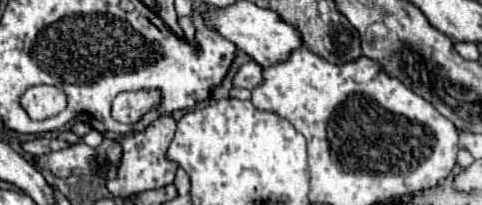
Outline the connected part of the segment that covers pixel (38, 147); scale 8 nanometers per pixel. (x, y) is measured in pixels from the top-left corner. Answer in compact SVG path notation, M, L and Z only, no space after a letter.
M36 139L36 141L28 141L22 145L22 149L26 153L32 153L32 155L46 155L50 151L56 151L56 149L62 149L62 147L68 147L66 141L58 141L58 139Z

